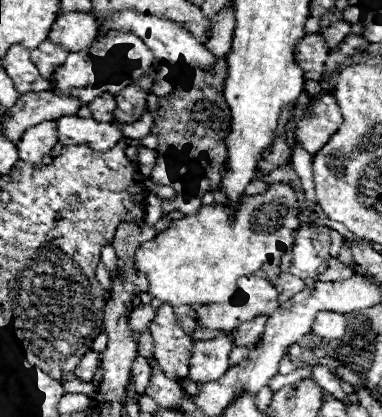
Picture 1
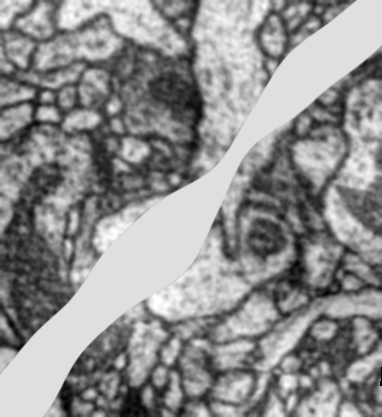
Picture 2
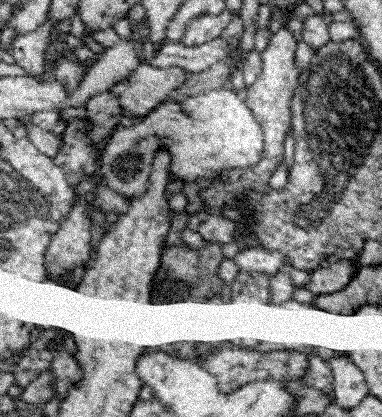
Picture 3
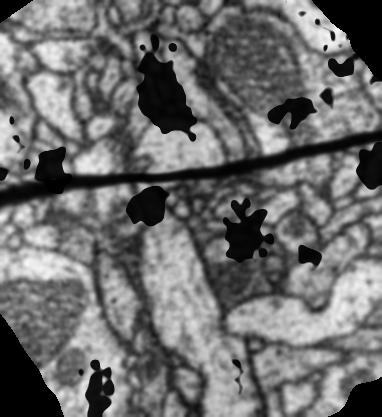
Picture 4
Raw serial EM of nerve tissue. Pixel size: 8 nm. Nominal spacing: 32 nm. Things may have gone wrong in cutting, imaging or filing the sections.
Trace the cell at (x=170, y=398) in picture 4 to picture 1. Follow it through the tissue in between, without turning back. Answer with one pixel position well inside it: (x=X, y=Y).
(x=336, y=33)

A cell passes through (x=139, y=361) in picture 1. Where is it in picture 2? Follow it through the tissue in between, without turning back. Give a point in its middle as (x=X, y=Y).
(x=160, y=375)

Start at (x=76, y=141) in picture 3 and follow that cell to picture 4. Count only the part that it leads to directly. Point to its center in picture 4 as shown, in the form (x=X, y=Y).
(x=79, y=241)

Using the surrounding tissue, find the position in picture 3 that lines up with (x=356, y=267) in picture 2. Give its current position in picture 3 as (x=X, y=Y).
(x=40, y=139)

